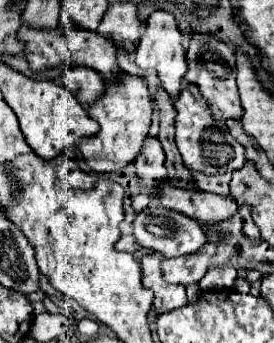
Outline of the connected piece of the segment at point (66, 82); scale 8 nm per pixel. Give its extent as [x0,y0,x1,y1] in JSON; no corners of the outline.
[61,67,104,105]

